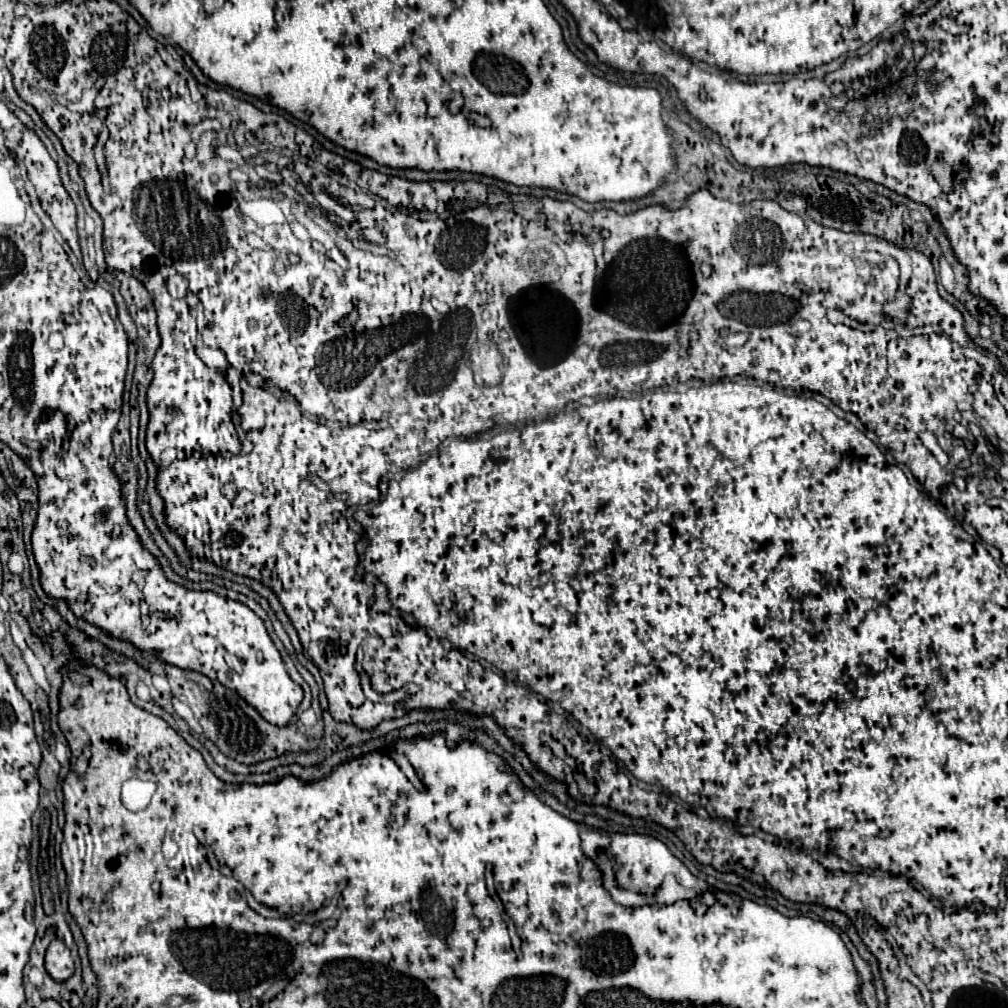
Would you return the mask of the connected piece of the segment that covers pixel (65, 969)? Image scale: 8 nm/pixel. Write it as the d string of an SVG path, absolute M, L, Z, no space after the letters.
M52 940L46 950L46 970L56 982L64 982L74 974L74 962L70 950L62 940Z

